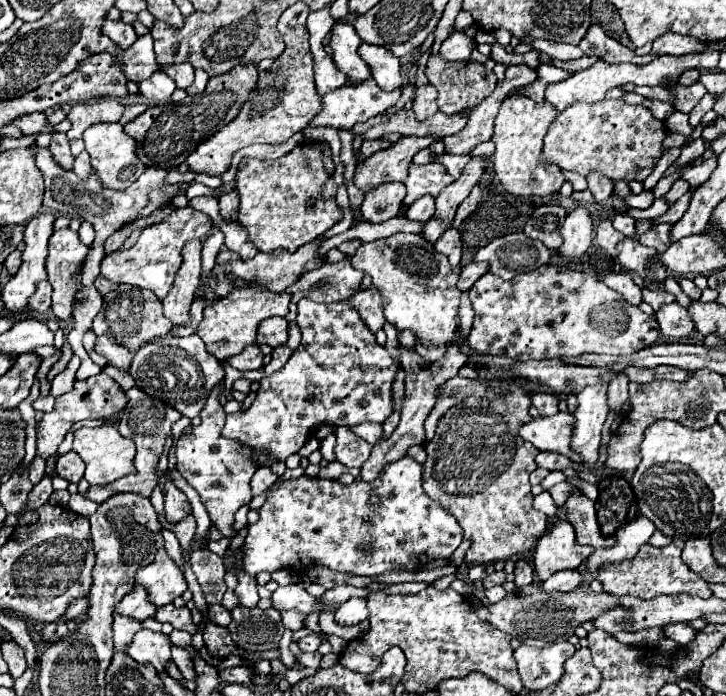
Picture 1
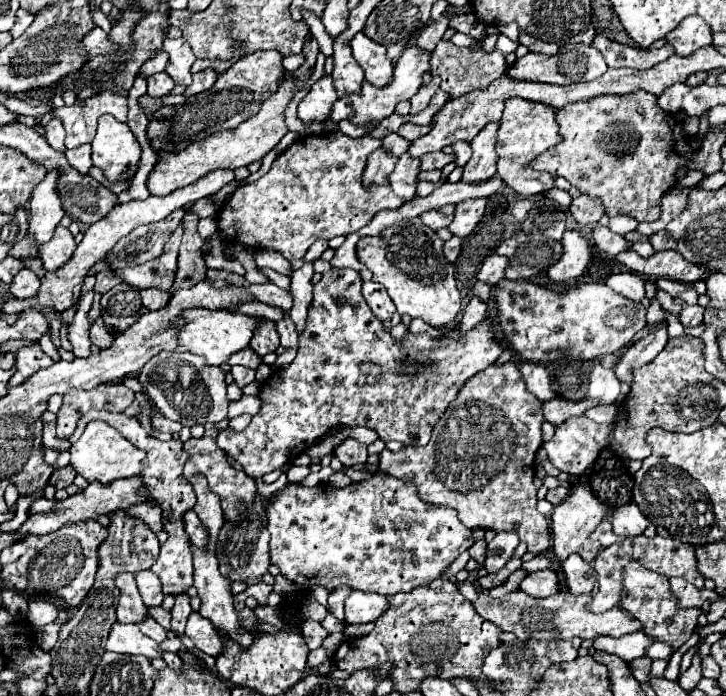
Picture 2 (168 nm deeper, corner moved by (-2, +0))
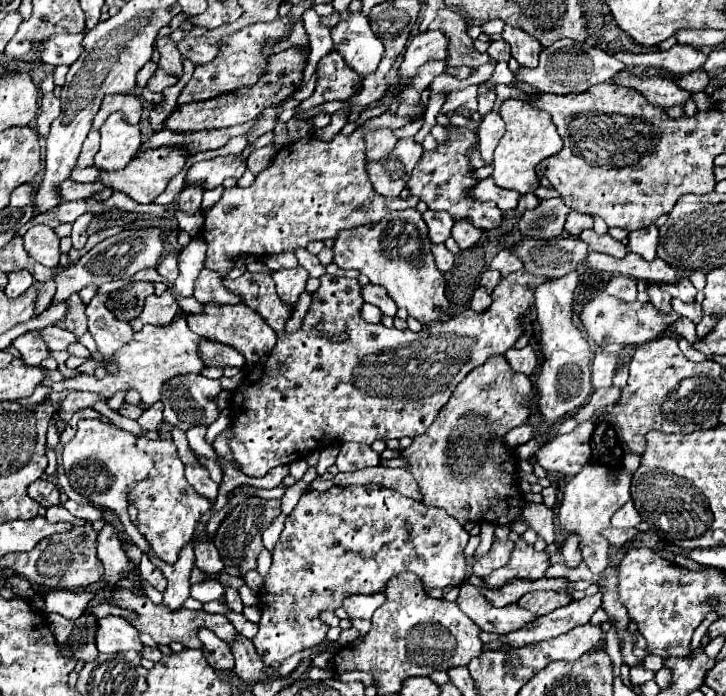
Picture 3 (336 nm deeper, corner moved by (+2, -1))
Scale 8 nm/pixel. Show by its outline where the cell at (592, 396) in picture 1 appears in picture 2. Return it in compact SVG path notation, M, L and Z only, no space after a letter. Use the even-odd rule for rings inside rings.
M596 365L592 369L588 381L590 383L586 389L586 397L596 397L600 405L610 405L620 395L620 381L616 379L612 369L604 369L604 367Z

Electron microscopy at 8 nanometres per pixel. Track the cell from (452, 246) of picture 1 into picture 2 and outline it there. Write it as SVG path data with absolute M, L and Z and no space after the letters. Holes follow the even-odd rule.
M454 235L450 241L446 241L444 243L444 255L446 255L446 259L450 261L450 263L454 263L456 259L458 259L458 255L460 255L460 239Z

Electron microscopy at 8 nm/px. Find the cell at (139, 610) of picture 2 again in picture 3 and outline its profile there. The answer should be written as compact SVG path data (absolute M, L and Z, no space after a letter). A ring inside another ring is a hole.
M106 522L106 526L98 532L96 540L98 540L98 558L104 564L104 576L108 584L114 584L132 568L126 552L122 550L120 530L114 524Z

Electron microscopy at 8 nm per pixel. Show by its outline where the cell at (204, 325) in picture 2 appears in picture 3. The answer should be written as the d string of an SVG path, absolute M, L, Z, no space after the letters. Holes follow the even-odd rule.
M182 314L180 318L176 318L172 324L168 326L144 326L140 332L134 334L134 338L124 344L112 360L118 366L116 374L106 374L104 378L96 378L96 376L88 376L86 372L74 376L74 378L64 378L56 384L52 384L54 392L70 392L70 390L88 390L98 394L104 400L110 400L116 392L128 392L128 390L138 390L142 394L142 400L146 406L152 406L154 402L160 400L160 392L162 386L178 376L178 374L200 374L204 370L204 362L198 356L198 342L204 340L198 334L194 334L188 328L186 322L186 314Z

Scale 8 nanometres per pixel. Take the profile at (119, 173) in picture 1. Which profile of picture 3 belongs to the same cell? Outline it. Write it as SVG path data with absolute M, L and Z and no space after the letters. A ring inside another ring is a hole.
M110 114L102 132L100 152L96 154L94 162L100 170L120 170L126 166L140 148L140 126L132 126L126 122L124 114Z

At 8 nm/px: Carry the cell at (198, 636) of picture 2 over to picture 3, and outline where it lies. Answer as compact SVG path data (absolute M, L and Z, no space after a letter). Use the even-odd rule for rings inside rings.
M202 628L198 636L204 642L204 656L210 662L210 666L218 672L230 672L234 668L234 656L230 646L220 638L216 638L216 634L206 628Z

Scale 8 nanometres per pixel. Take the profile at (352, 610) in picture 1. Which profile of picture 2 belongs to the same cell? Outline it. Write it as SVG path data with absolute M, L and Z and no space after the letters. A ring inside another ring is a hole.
M352 591L352 595L346 599L346 623L370 623L380 617L388 607L386 597L378 593L364 593L364 591Z

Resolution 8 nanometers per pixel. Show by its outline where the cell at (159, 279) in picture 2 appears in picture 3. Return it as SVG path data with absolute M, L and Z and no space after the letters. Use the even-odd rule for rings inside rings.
M170 252L166 254L160 264L158 264L158 272L168 278L170 282L174 282L178 278L178 258L176 258L176 252Z

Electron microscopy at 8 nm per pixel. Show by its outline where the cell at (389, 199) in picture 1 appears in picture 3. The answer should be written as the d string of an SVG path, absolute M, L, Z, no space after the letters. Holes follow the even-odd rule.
M390 128L370 130L362 138L366 142L366 158L368 160L380 160L380 158L384 158L386 154L390 154L390 150L398 142L398 138L392 134Z

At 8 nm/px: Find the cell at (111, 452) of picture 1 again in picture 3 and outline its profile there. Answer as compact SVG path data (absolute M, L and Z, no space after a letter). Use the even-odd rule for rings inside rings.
M96 418L78 422L76 436L64 446L62 464L74 492L78 492L92 504L110 508L118 516L122 516L128 514L126 506L130 484L146 478L152 466L152 458L136 448L136 434L120 430L114 424L102 424Z

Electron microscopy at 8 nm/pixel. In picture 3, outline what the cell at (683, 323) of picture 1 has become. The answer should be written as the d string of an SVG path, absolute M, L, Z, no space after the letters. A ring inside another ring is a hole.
M672 298L672 308L674 308L678 314L682 314L684 318L690 318L694 324L698 324L698 322L700 322L700 318L702 318L702 306L700 306L698 302L682 304L680 300Z

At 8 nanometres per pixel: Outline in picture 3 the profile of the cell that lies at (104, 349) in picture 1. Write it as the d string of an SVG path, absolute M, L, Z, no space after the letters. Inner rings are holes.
M72 294L68 300L68 312L66 312L66 320L64 326L74 334L74 336L82 336L84 332L88 332L88 318L86 318L86 306L80 300L78 294Z

